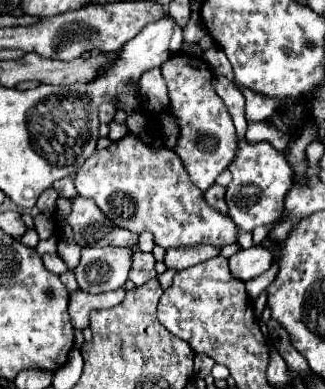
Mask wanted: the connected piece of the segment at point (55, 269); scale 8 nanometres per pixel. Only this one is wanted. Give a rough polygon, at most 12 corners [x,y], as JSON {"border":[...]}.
{"border":[[43,255],[43,263],[55,275],[69,271],[59,255]]}

